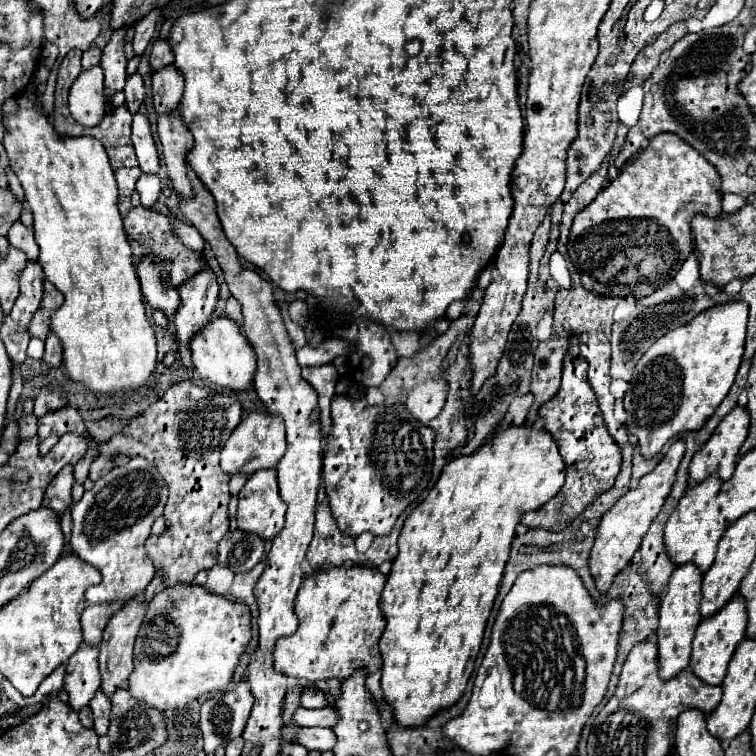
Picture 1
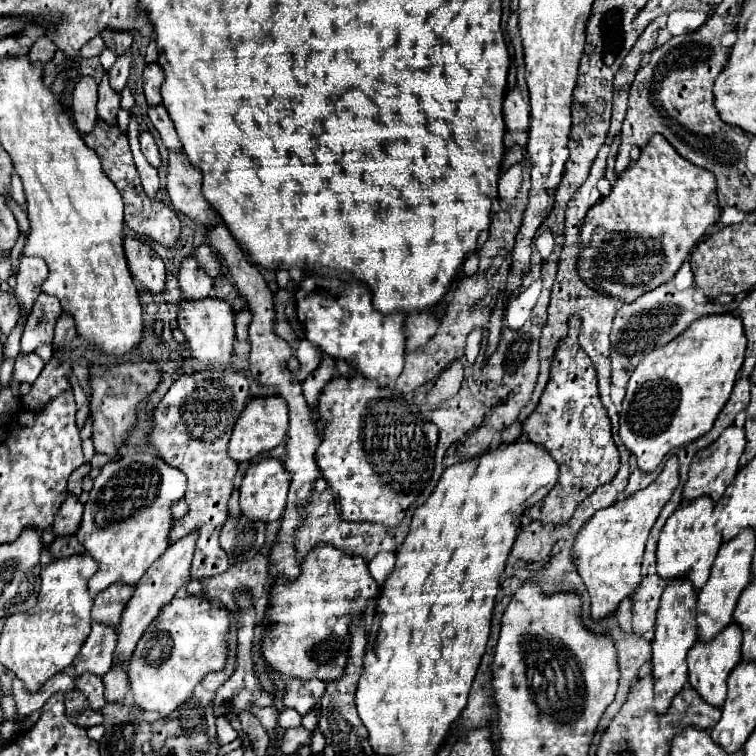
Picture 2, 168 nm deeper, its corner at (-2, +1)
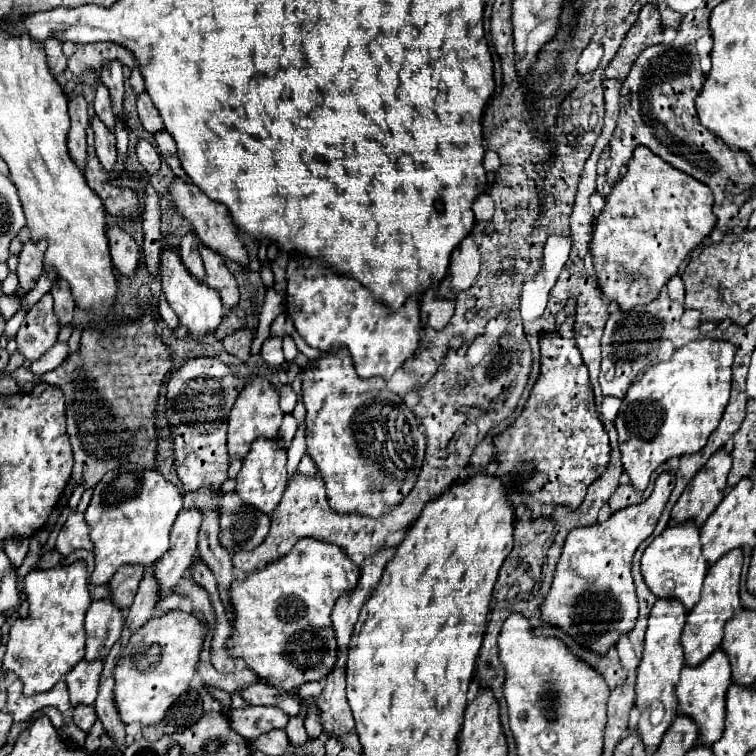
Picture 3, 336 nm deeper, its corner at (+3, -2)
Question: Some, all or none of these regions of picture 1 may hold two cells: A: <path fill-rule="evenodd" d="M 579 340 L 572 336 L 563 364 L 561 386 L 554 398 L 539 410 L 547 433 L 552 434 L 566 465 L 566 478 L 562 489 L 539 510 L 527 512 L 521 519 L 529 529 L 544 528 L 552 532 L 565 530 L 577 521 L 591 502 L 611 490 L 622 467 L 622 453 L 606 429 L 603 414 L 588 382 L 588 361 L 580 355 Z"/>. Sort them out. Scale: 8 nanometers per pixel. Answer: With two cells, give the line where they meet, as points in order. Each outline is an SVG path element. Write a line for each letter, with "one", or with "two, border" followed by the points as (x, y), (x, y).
A: one

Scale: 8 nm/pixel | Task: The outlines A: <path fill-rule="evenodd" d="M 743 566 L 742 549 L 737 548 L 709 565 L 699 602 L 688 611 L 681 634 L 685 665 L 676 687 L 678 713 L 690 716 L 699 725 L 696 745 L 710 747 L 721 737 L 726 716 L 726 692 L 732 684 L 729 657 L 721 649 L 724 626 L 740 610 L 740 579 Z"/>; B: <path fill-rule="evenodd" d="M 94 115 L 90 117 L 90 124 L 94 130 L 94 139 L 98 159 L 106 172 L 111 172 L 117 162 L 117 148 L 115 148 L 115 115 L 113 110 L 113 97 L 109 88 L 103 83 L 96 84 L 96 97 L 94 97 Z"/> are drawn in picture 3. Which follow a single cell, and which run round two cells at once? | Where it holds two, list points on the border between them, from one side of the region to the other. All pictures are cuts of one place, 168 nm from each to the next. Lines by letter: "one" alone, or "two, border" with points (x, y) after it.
A: two, border (719, 647), (696, 665), (685, 663)
B: two, border (95, 114), (104, 124), (112, 131)

